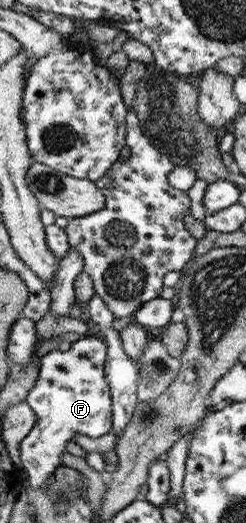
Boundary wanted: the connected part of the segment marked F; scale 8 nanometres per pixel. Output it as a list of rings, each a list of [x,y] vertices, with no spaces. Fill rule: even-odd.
[[[94,332],[80,337],[68,351],[54,348],[41,357],[38,379],[25,399],[34,410],[36,421],[19,449],[20,465],[30,485],[45,484],[57,471],[66,443],[75,439],[75,433],[93,438],[111,433],[113,398],[105,374],[107,359],[108,345]]]

